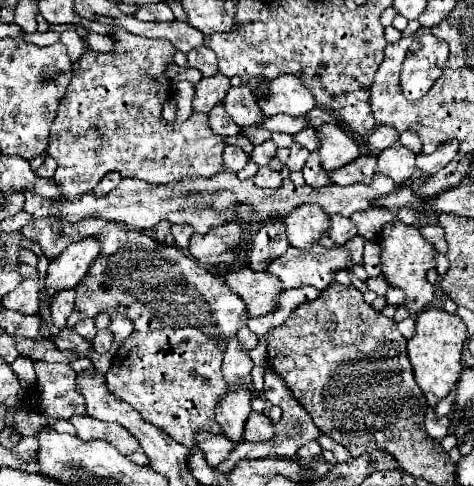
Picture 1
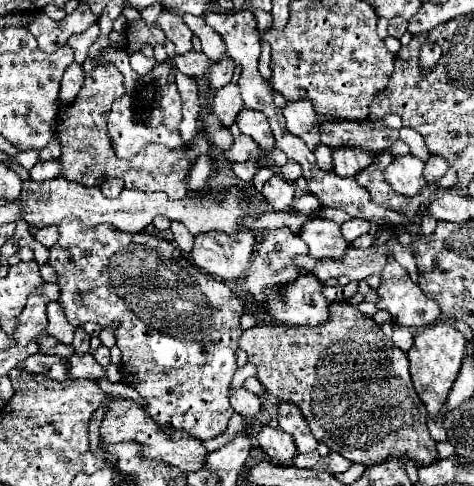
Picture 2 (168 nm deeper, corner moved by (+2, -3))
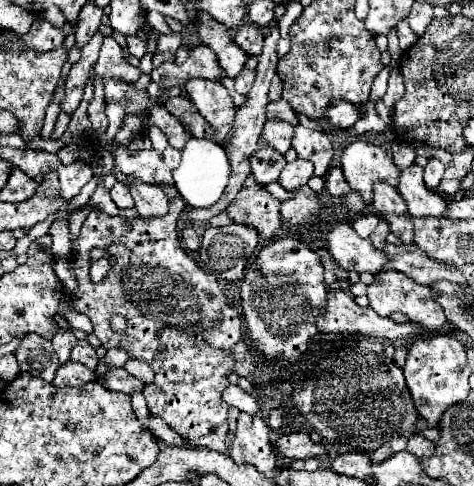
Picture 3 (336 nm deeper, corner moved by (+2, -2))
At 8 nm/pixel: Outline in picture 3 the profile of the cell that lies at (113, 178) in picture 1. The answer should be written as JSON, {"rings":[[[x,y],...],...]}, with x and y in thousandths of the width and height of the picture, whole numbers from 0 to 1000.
{"rings":[[[245,374],[245,379],[241,379],[241,387],[232,391],[232,403],[236,403],[236,412],[241,412],[241,420],[245,420],[249,428],[278,428],[278,424],[283,424],[283,412],[278,412],[278,403],[274,403],[270,383],[262,383],[257,374]]]}

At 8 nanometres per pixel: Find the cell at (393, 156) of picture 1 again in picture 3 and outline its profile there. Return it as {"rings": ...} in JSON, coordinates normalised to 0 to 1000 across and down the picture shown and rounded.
{"rings":[[[869,337],[844,354],[840,395],[857,412],[869,444],[937,444],[941,412],[924,395],[899,387],[890,342]]]}

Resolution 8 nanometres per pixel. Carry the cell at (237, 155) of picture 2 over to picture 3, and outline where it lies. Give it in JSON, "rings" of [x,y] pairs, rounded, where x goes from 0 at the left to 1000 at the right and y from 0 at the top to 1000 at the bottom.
{"rings":[[[405,160],[388,173],[388,181],[418,230],[456,263],[460,276],[447,288],[468,296],[477,284],[485,284],[485,272],[494,272],[498,226],[481,185],[460,169],[430,160]]]}

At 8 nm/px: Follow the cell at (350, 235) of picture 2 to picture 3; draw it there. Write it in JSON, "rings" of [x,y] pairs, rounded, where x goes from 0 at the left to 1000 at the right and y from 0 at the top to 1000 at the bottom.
{"rings":[[[768,440],[768,444],[755,444],[755,449],[743,457],[743,469],[747,469],[747,477],[751,477],[759,490],[776,490],[776,486],[789,477],[789,469],[793,469],[797,457],[802,457],[797,444],[789,444],[789,440]]]}

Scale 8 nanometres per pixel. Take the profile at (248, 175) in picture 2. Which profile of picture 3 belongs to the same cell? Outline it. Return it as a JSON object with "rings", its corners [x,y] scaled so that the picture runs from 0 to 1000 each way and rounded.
{"rings":[[[553,300],[536,321],[527,321],[527,346],[532,362],[544,379],[565,379],[586,370],[595,346],[603,342],[603,329],[582,309],[570,309],[570,300]]]}

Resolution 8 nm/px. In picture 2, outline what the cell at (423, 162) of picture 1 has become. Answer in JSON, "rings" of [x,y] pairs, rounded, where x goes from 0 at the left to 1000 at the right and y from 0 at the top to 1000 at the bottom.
{"rings":[[[907,319],[907,327],[899,331],[899,348],[895,348],[895,364],[903,377],[920,377],[945,348],[945,331],[928,319]]]}

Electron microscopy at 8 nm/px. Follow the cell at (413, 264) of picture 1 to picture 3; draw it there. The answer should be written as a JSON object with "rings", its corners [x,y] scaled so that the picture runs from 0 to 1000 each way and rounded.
{"rings":[[[814,556],[810,564],[793,564],[789,580],[776,588],[772,609],[781,617],[781,634],[802,650],[823,650],[827,642],[848,642],[861,650],[865,663],[878,663],[899,679],[920,679],[941,663],[937,638],[916,621],[907,593],[878,584],[873,576],[857,572],[857,564],[844,564],[840,556]]]}

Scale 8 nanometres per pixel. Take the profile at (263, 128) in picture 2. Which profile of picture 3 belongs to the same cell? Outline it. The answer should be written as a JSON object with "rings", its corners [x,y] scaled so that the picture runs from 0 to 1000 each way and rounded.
{"rings":[[[561,247],[557,263],[553,263],[553,288],[574,300],[578,309],[586,309],[591,317],[599,317],[616,296],[616,255],[595,251],[595,247]]]}

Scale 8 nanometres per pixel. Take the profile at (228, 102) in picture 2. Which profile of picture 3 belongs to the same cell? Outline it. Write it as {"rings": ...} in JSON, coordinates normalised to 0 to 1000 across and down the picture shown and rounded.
{"rings":[[[511,144],[498,160],[494,160],[494,181],[498,181],[498,189],[502,193],[523,193],[523,185],[527,185],[527,177],[532,177],[532,169],[536,169],[536,144]]]}

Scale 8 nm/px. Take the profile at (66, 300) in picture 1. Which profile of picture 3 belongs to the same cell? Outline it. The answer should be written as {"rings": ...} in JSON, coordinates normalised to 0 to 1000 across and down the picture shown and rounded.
{"rings":[[[122,675],[118,679],[118,687],[110,695],[110,716],[122,728],[131,749],[148,737],[148,720],[160,712],[160,704],[165,704],[165,695],[156,691],[152,675]]]}

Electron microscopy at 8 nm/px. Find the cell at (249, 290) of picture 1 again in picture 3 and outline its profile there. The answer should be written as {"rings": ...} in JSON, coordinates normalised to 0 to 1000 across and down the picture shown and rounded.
{"rings":[[[726,597],[692,601],[688,634],[675,638],[667,671],[675,683],[764,683],[814,700],[865,695],[890,683],[882,667],[835,667],[823,654],[797,650],[785,634],[759,634]]]}

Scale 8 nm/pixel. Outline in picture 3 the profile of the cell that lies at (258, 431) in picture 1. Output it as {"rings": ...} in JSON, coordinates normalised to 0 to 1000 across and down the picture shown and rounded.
{"rings":[[[616,889],[599,893],[582,905],[582,922],[595,938],[612,947],[629,942],[662,942],[688,934],[688,922],[679,914],[662,914],[646,889]]]}

